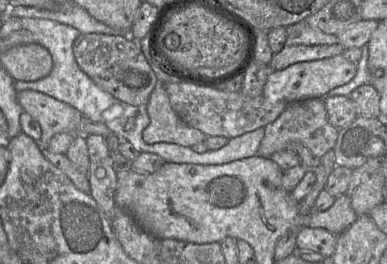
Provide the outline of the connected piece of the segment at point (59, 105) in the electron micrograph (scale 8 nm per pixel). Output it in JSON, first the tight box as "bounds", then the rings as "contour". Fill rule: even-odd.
{"bounds":[17,90,83,150],"contour":[[[35,90],[17,92],[17,100],[23,111],[41,126],[42,136],[36,141],[41,150],[47,149],[51,138],[58,133],[76,135],[76,128],[83,115],[68,103]]]}

